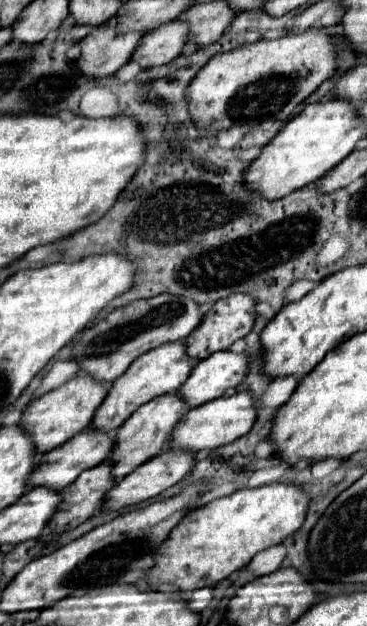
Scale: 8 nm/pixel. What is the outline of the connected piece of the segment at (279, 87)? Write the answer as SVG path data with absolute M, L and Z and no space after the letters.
M307 28L301 34L285 34L275 40L257 40L235 50L215 54L187 88L189 112L195 124L207 130L223 130L233 124L255 124L255 120L287 120L303 100L337 72L337 50L325 28Z

